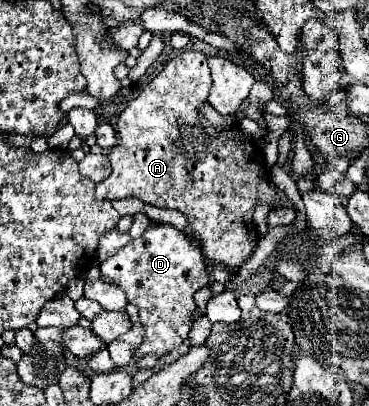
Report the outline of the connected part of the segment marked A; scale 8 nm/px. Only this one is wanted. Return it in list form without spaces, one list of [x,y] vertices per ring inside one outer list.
[[[186,50],[170,60],[170,64],[140,92],[138,98],[128,102],[126,110],[118,116],[118,144],[108,150],[112,171],[107,179],[96,185],[95,194],[98,199],[109,201],[136,196],[150,206],[184,212],[188,216],[190,228],[196,234],[196,240],[200,242],[206,264],[226,264],[228,268],[240,268],[252,256],[258,244],[258,230],[252,220],[254,206],[258,200],[272,204],[276,190],[268,180],[260,146],[240,128],[212,128],[212,124],[208,124],[198,112],[198,106],[208,98],[210,86],[210,68],[202,52]]]

